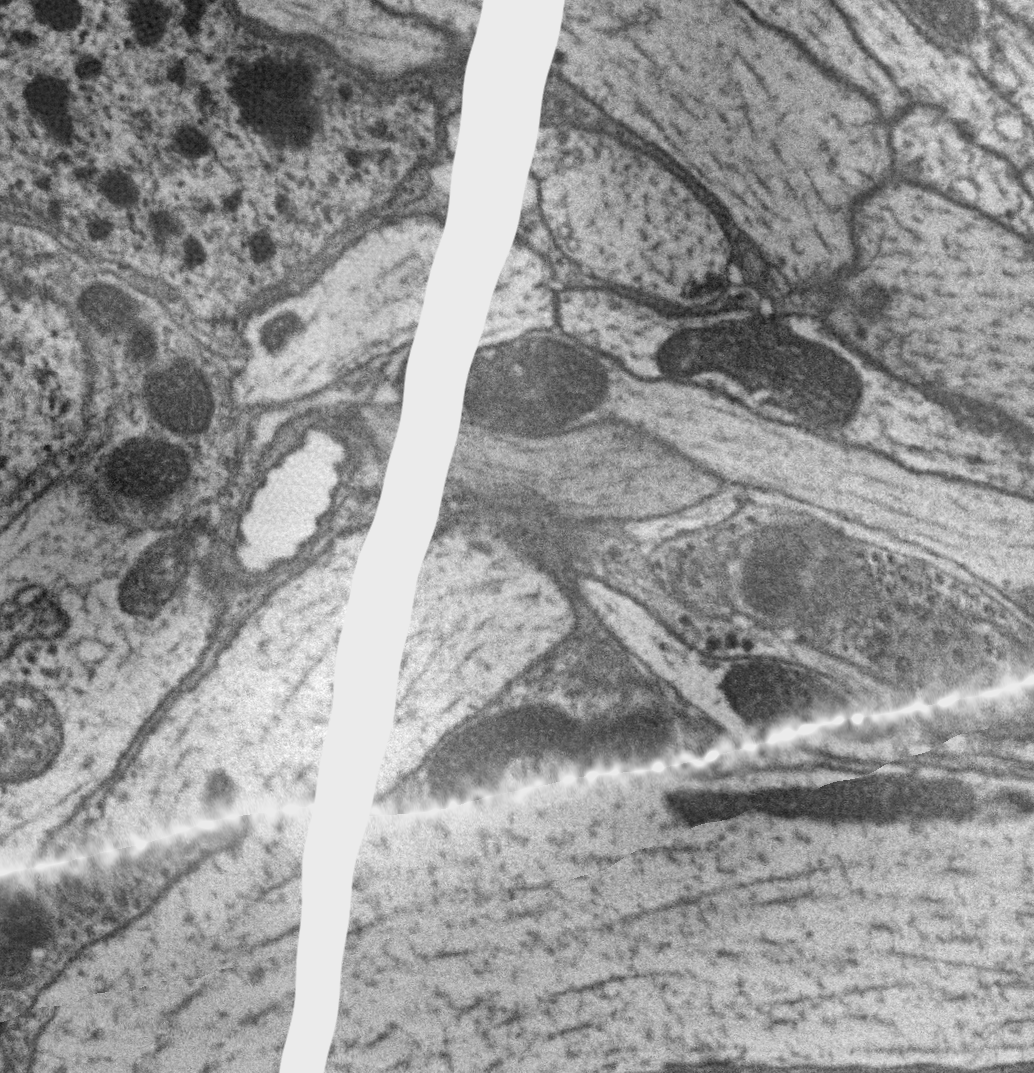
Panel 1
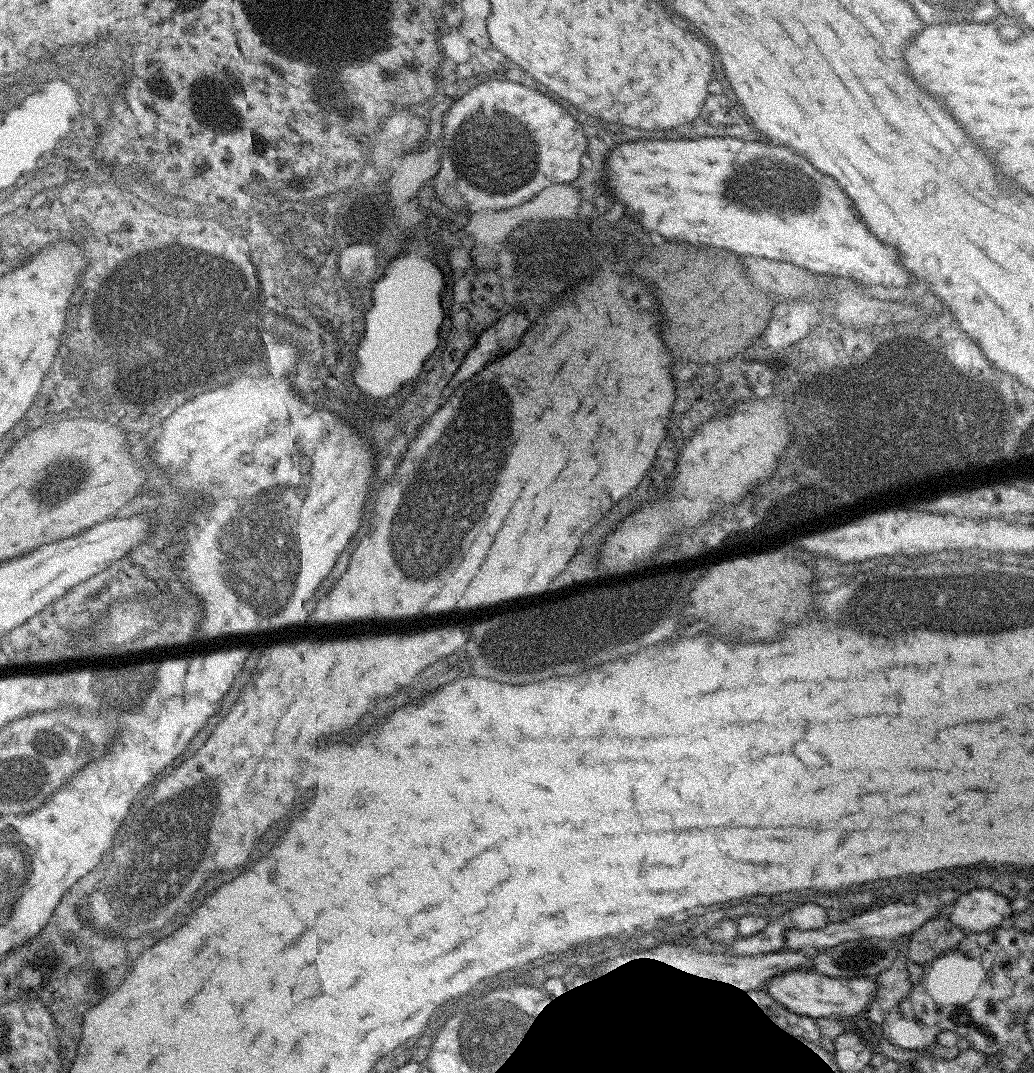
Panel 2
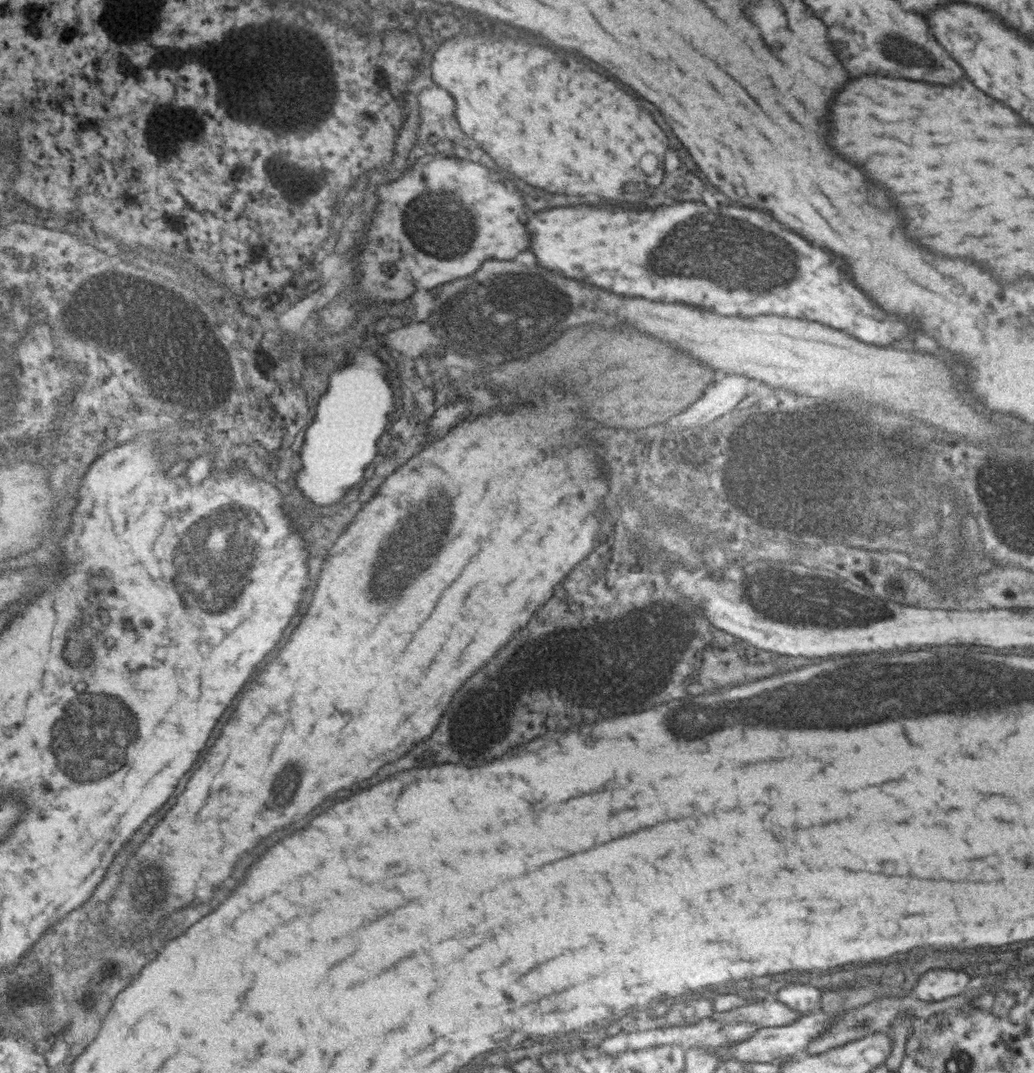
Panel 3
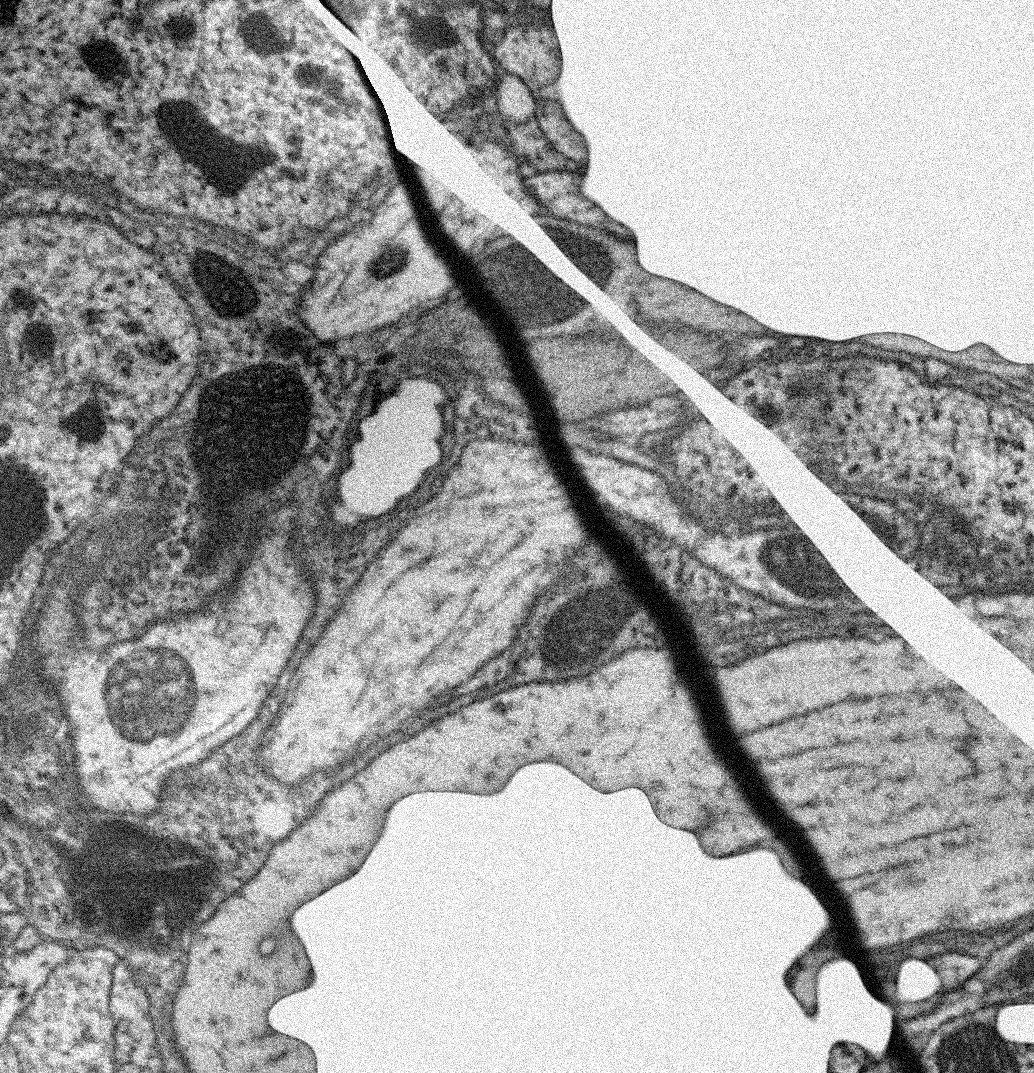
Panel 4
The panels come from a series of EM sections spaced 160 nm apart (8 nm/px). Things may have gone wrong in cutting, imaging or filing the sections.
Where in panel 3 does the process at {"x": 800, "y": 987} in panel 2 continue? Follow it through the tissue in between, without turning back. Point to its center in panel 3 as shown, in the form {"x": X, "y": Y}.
{"x": 835, "y": 1071}

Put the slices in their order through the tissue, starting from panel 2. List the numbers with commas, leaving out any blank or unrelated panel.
2, 3, 1, 4

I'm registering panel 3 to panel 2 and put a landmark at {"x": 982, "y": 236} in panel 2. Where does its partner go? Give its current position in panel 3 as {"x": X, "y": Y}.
{"x": 940, "y": 285}

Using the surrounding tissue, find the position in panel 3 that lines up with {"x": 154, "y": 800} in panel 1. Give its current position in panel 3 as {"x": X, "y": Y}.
{"x": 232, "y": 782}

